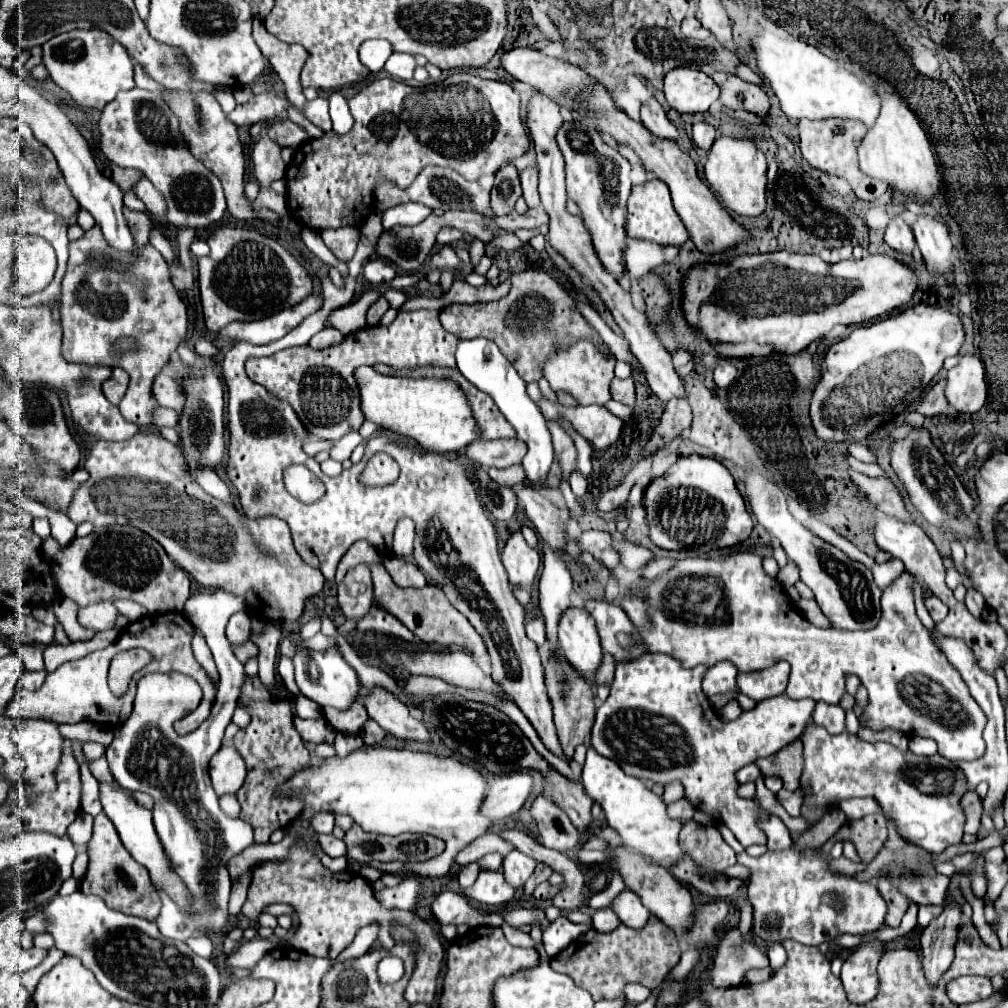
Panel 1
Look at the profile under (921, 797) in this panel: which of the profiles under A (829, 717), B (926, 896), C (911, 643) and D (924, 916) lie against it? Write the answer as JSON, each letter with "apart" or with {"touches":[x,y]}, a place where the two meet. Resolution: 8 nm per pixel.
{"A":{"touches":[826,730]},"B":{"touches":[905,839]},"C":{"touches":[947,757]},"D":"apart"}

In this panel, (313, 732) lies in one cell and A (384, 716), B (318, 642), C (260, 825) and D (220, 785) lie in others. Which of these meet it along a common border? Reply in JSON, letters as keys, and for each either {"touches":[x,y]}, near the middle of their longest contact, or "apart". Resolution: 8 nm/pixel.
{"A":"apart","B":"apart","C":{"touches":[296,730]},"D":"apart"}

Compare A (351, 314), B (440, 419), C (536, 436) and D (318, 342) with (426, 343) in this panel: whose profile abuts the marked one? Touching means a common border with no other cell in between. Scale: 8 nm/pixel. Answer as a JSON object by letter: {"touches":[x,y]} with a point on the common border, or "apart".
{"A":{"touches":[355,332]},"B":{"touches":[358,388]},"C":{"touches":[455,353]},"D":{"touches":[327,347]}}

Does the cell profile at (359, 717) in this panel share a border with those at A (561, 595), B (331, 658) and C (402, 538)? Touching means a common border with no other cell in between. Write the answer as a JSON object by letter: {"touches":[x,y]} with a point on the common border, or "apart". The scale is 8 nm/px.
{"A":"apart","B":{"touches":[341,709]},"C":"apart"}

